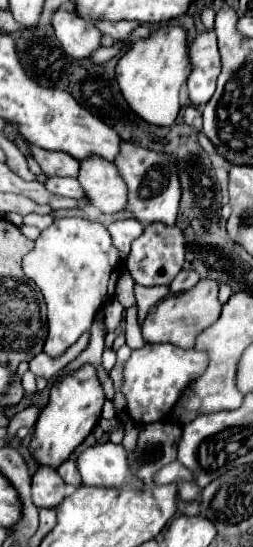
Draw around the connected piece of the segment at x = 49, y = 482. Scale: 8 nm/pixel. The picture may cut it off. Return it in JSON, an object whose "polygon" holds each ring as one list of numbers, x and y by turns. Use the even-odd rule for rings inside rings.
{"polygon":[[39,465,33,475,33,503,37,507,55,507,65,497,65,483,55,467]]}

